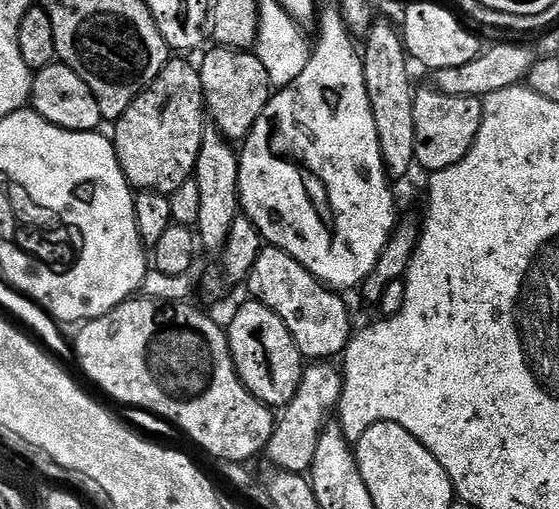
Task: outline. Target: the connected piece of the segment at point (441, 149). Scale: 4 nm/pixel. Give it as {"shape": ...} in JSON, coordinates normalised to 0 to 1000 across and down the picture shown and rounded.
{"shape":[[[778,173],[742,179],[739,220],[746,328],[753,326],[755,332],[766,334],[764,338],[778,338],[826,316],[855,267],[862,230],[860,218],[844,216],[844,208],[846,202],[839,194],[798,189]]]}

